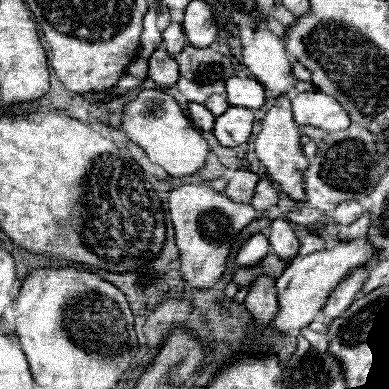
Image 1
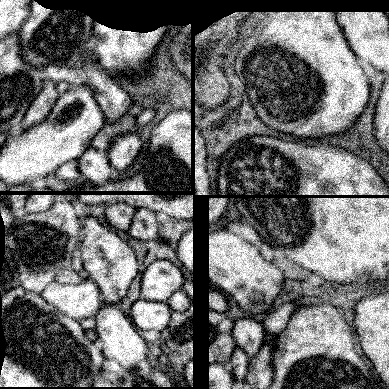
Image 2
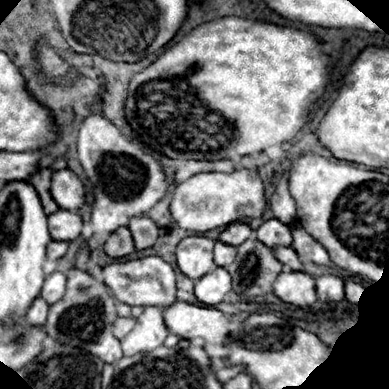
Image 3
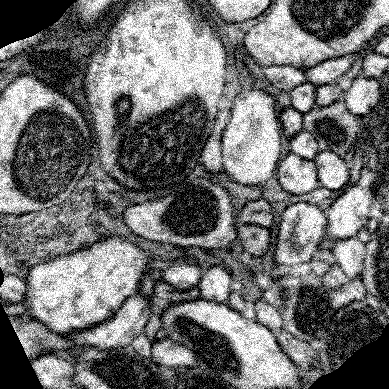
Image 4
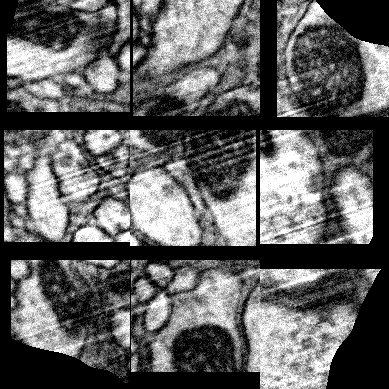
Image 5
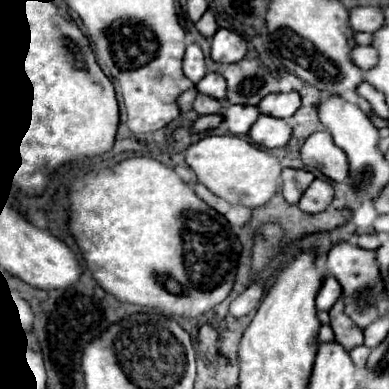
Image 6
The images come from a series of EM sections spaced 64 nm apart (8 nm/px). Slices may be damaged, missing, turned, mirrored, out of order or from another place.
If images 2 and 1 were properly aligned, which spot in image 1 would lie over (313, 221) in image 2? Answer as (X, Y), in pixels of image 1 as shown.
(90, 183)

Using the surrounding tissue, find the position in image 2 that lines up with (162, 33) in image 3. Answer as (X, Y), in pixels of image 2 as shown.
(304, 119)

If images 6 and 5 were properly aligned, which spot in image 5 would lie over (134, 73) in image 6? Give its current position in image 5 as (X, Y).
(216, 326)

